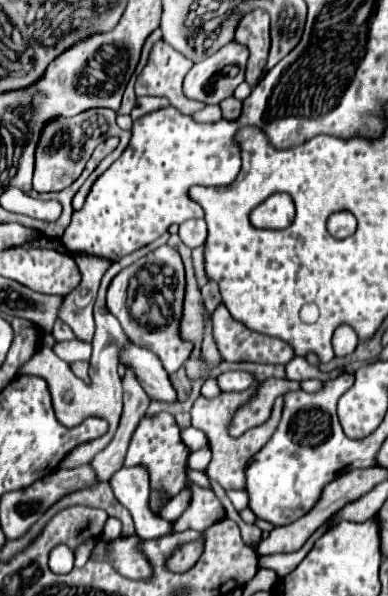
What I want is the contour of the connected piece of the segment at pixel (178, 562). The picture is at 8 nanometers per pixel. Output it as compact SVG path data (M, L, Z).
M204 538L194 540L194 542L188 542L188 544L184 544L184 546L178 546L178 548L172 552L172 556L166 560L168 570L172 570L172 572L190 570L190 568L198 562L198 558L200 558L200 554L202 554L202 546L204 546L202 542L204 542Z

